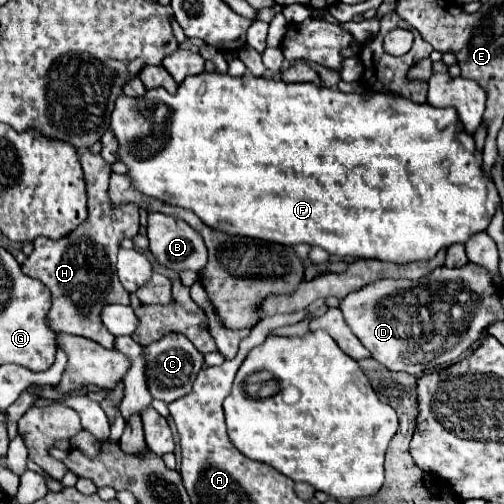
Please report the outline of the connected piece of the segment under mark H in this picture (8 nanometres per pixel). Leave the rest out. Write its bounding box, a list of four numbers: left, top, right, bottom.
[21,154,139,348]

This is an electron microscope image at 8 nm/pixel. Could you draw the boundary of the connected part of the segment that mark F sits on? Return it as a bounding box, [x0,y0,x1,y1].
[111,72,501,264]

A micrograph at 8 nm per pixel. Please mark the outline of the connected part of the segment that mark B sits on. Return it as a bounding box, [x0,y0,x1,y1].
[147,212,207,272]

